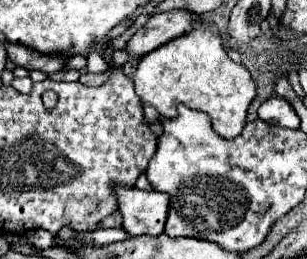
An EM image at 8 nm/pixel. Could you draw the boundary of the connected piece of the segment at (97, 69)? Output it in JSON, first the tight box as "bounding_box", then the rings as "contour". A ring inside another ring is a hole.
{"bounding_box":[86,53,108,73],"contour":[[[90,53],[90,55],[88,55],[88,65],[86,65],[86,69],[88,69],[90,73],[106,73],[106,71],[108,71],[108,65],[106,65],[106,61],[104,61],[102,55]]]}

